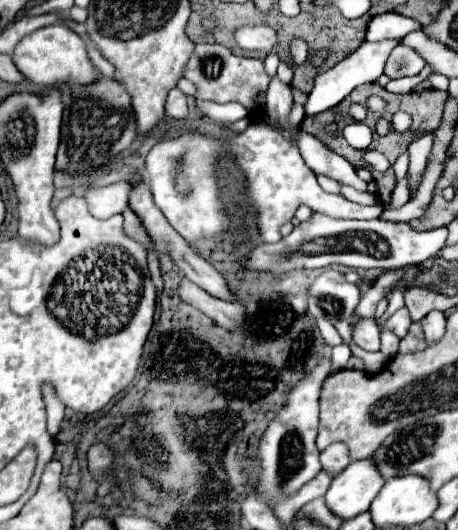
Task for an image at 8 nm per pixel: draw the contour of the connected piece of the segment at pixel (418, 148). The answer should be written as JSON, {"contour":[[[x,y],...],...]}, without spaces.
{"contour":[[[424,133],[420,139],[416,139],[414,143],[408,145],[408,151],[410,151],[410,167],[412,169],[412,183],[410,183],[410,189],[414,191],[416,189],[416,183],[418,183],[418,177],[420,173],[424,171],[424,165],[426,165],[426,157],[432,149],[432,141],[434,141],[434,133]]]}

